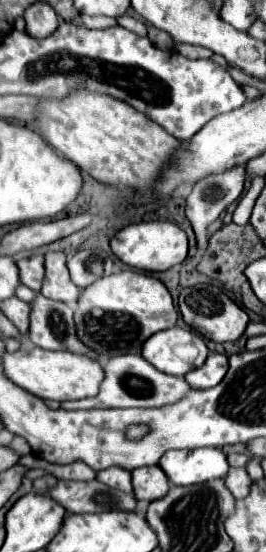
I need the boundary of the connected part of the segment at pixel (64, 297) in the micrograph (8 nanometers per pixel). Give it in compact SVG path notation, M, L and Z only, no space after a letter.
M61 251L45 253L45 277L43 277L41 293L49 299L65 301L67 305L75 307L77 297L81 295L81 289L77 289L69 279L69 269L65 263L67 263L65 253Z

